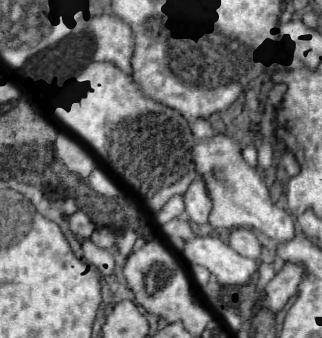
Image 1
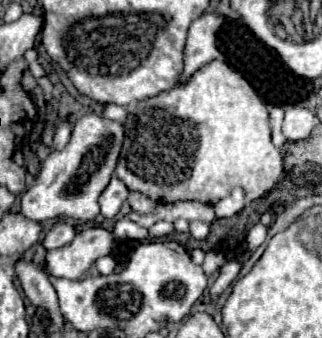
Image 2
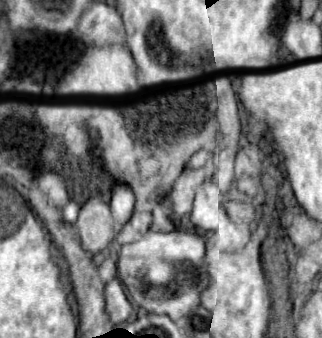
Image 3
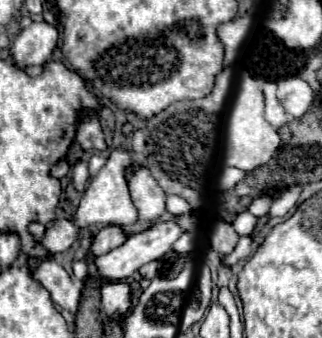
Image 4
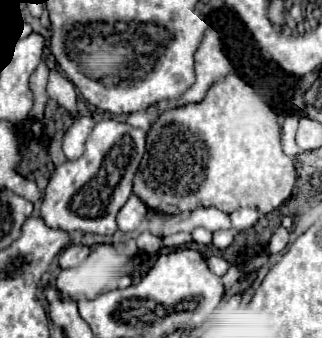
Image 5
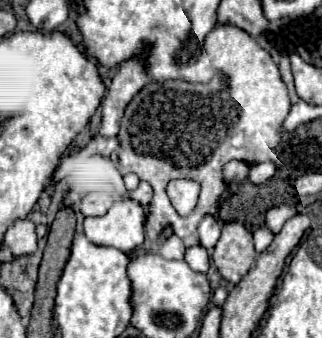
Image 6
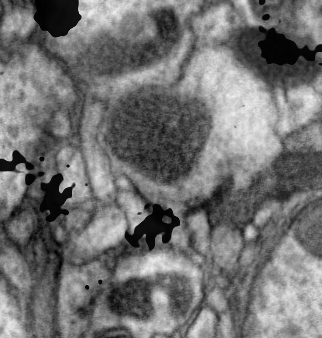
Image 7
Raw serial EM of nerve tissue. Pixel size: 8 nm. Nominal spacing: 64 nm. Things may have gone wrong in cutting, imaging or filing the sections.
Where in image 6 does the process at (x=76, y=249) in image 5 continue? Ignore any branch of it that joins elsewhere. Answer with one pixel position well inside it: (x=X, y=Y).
(x=97, y=204)

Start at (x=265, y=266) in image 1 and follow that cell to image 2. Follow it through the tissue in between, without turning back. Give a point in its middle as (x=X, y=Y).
(x=160, y=283)

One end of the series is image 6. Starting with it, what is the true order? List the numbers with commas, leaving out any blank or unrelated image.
6, 3, 7, 4, 1, 2, 5

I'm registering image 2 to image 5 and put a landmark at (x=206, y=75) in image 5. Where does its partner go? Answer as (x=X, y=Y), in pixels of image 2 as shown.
(x=193, y=67)

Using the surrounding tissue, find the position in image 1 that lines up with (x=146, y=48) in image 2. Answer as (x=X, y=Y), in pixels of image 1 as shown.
(x=173, y=57)

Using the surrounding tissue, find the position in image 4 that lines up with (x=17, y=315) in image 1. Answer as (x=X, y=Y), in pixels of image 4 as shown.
(x=309, y=307)

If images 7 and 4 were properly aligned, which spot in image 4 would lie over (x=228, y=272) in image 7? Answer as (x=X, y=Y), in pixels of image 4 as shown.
(x=227, y=263)

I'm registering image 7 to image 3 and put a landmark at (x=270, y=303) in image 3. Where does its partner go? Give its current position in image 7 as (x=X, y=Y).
(x=49, y=302)

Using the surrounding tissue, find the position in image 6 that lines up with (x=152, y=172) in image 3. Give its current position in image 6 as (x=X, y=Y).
(x=182, y=201)

